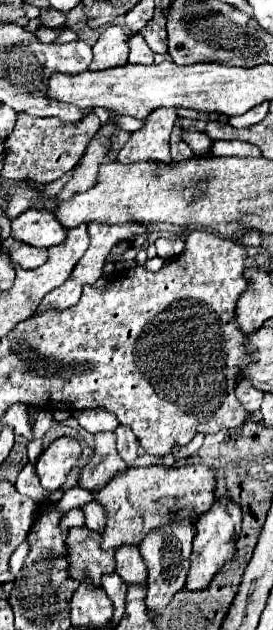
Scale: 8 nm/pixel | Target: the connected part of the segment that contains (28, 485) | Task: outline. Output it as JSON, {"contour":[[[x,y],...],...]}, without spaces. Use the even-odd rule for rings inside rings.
{"contour":[[[28,463],[28,465],[22,469],[22,473],[20,473],[18,481],[16,481],[16,487],[20,487],[20,493],[26,493],[26,495],[32,497],[36,503],[46,501],[48,495],[50,495],[48,491],[42,489],[40,479],[38,479],[38,475],[36,475],[32,463]]]}

